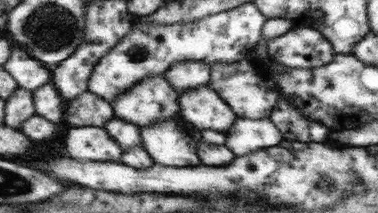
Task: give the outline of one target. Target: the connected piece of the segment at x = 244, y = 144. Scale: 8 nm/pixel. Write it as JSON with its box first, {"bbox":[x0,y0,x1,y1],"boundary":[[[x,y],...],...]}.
{"bbox":[227,117,285,156],"boundary":[[[239,117],[232,131],[233,133],[227,133],[227,145],[233,153],[241,156],[275,147],[285,140],[272,118]]]}

